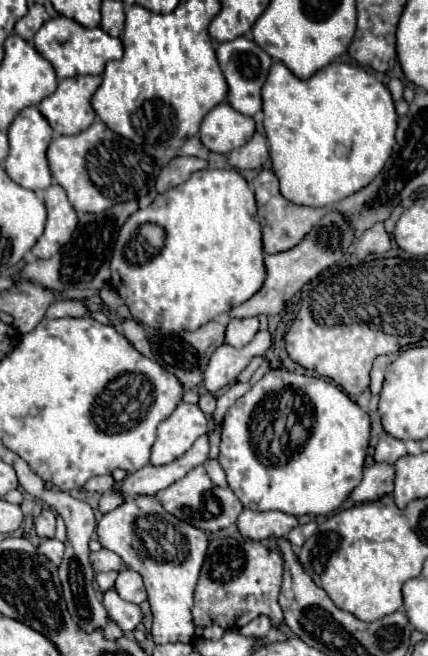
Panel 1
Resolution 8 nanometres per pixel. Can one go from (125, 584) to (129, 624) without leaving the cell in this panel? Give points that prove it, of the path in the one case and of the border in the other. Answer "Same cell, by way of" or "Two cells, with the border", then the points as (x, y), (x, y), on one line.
Two cells, with the border (114, 589), (116, 589), (116, 592), (118, 592), (120, 598), (123, 598), (128, 602), (134, 602), (134, 604), (140, 605)

